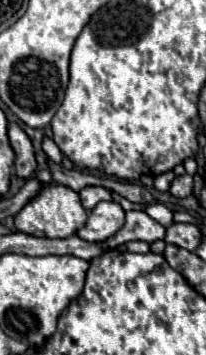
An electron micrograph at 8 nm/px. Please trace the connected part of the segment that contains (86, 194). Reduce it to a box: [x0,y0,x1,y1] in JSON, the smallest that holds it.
[79,186,111,210]

